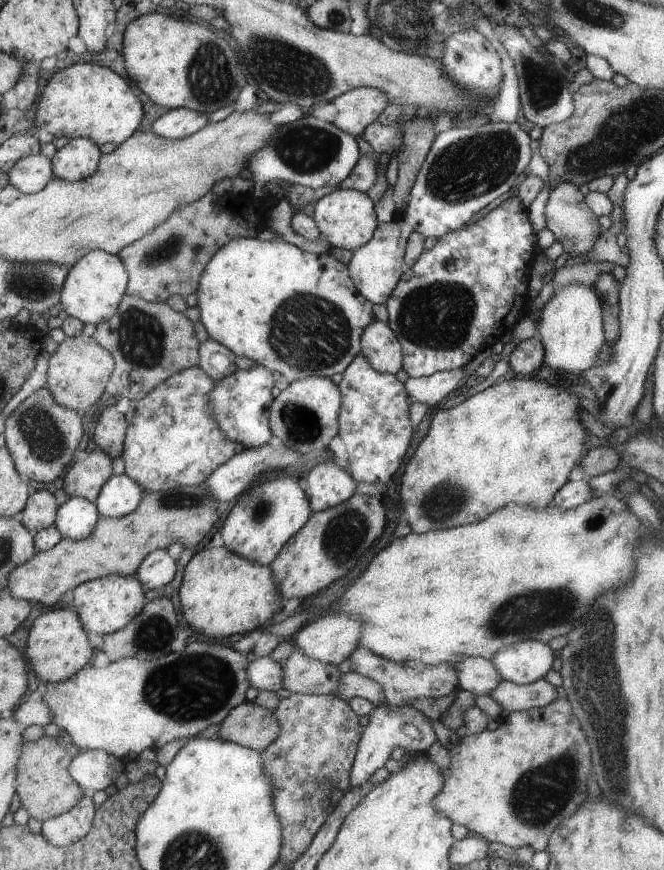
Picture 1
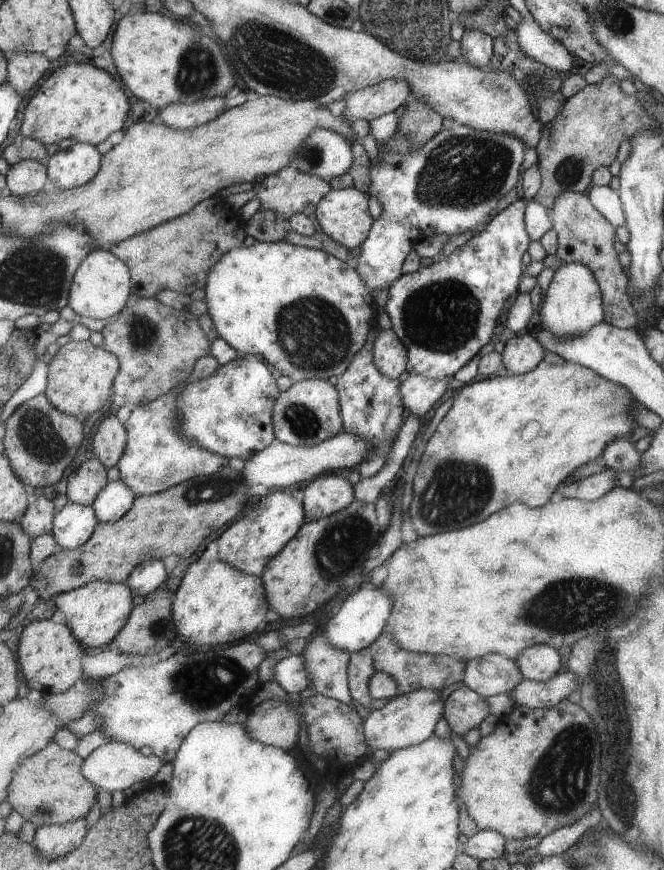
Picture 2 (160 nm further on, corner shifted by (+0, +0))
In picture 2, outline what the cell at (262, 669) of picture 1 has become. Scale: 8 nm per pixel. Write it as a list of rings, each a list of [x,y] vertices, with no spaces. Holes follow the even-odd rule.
[[[303,654],[289,655],[274,666],[275,680],[289,694],[297,695],[312,686],[312,678]]]

